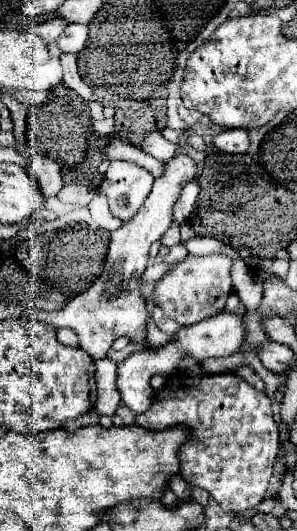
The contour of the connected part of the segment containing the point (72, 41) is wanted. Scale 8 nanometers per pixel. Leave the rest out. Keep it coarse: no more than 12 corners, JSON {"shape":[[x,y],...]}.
{"shape":[[70,23],[58,37],[62,53],[78,53],[88,25]]}

